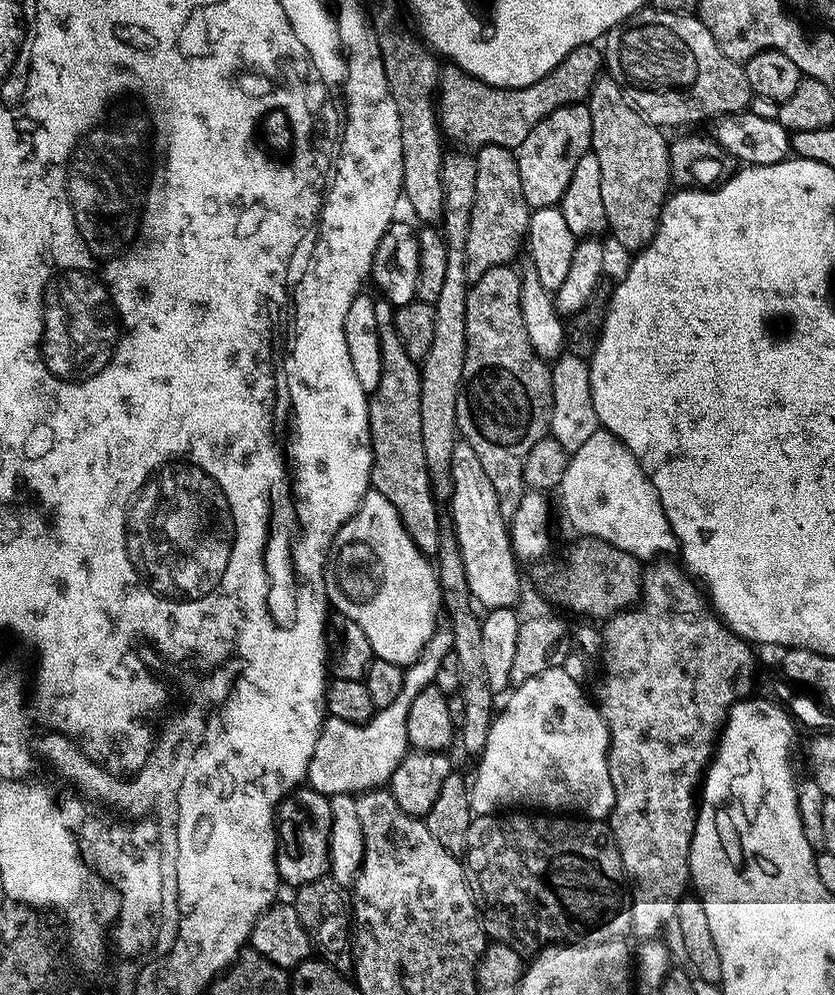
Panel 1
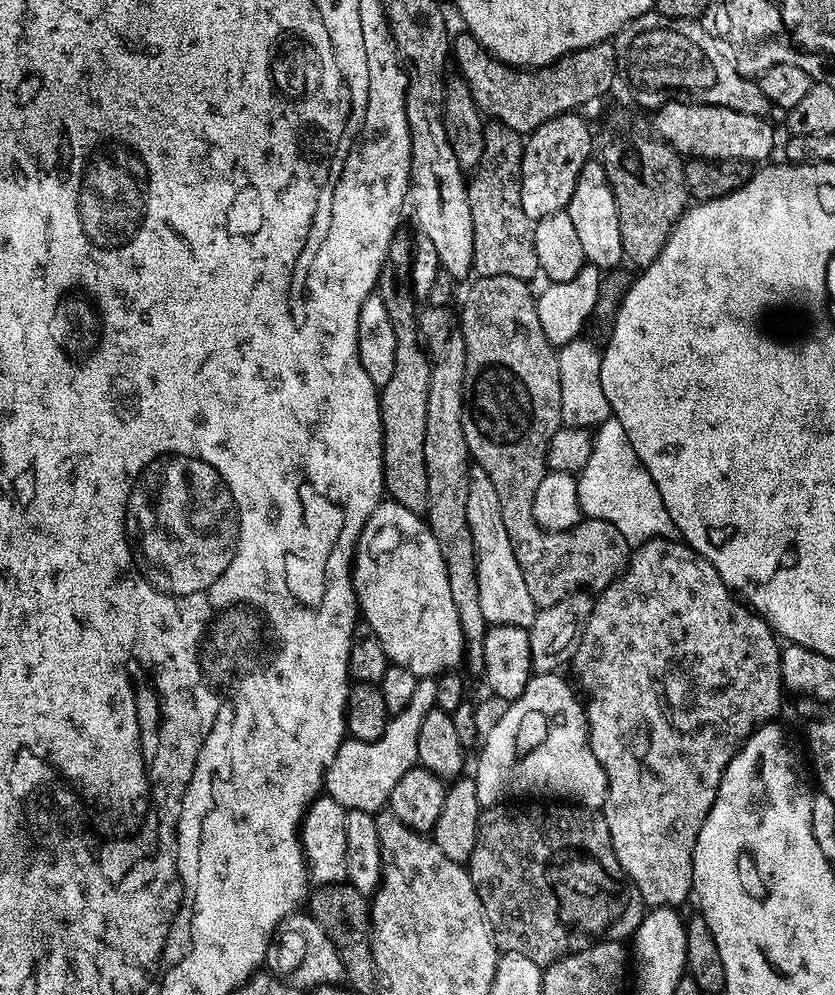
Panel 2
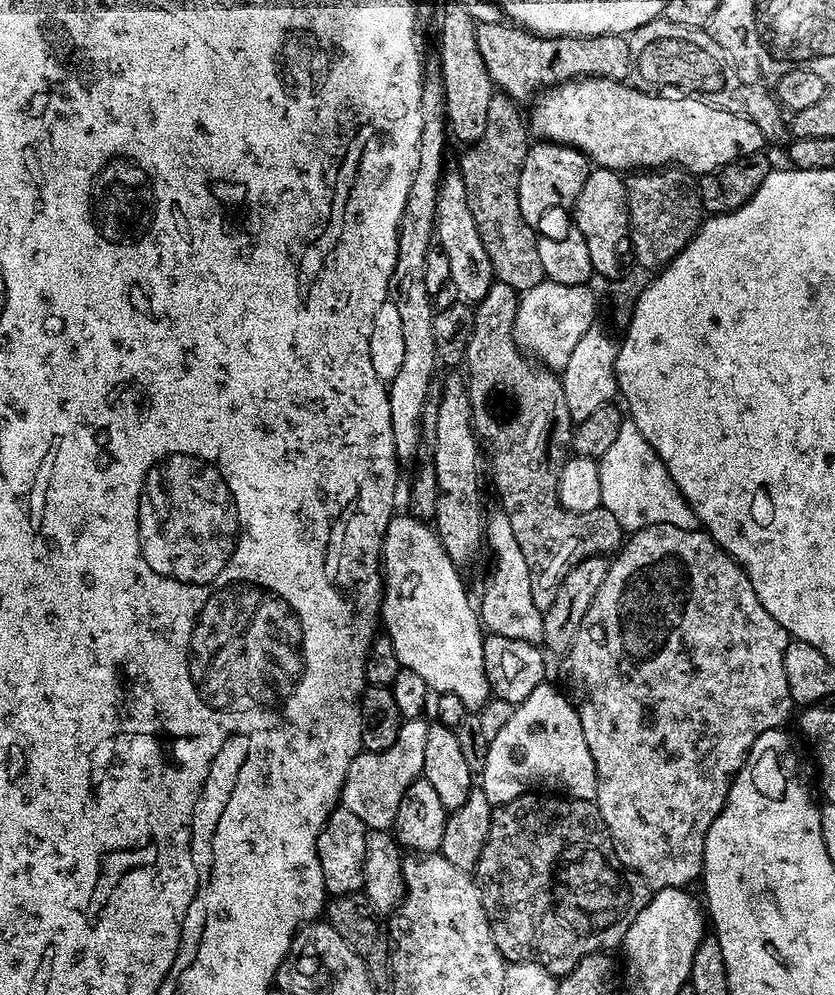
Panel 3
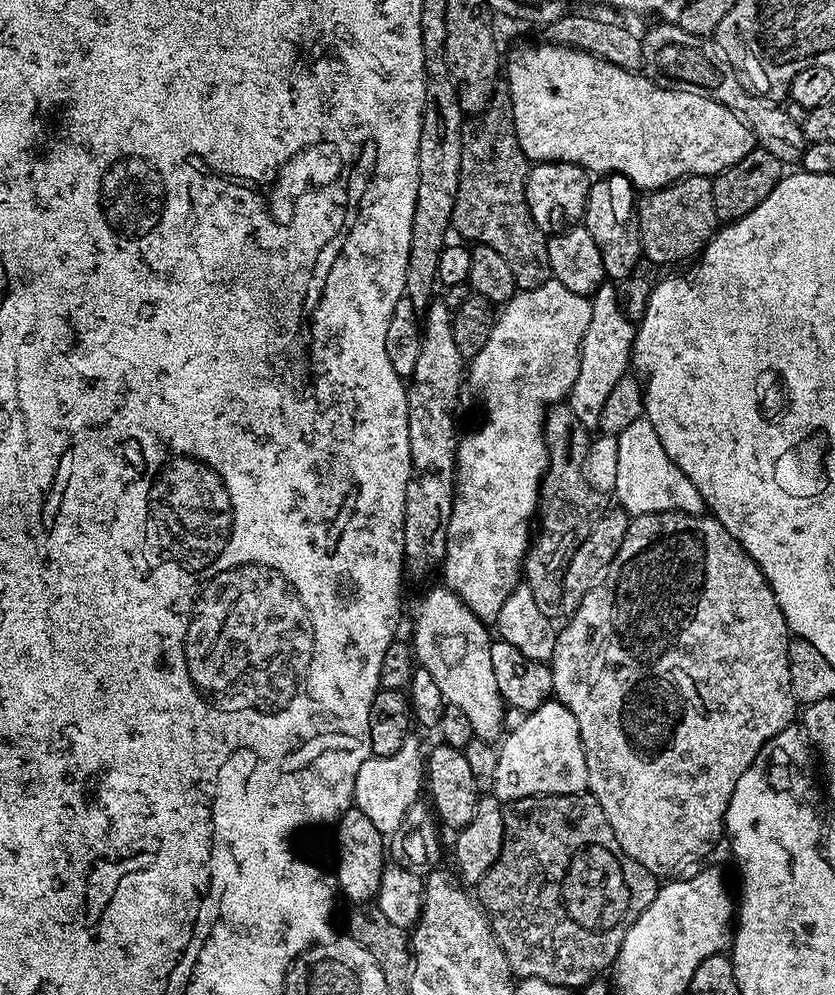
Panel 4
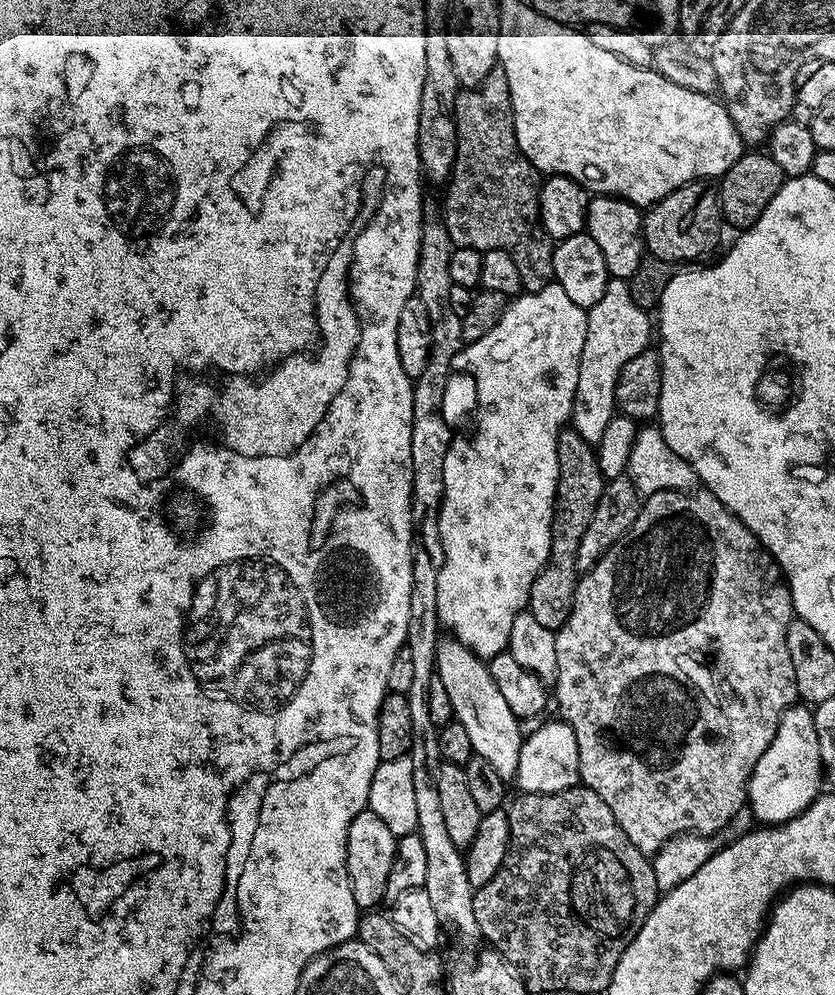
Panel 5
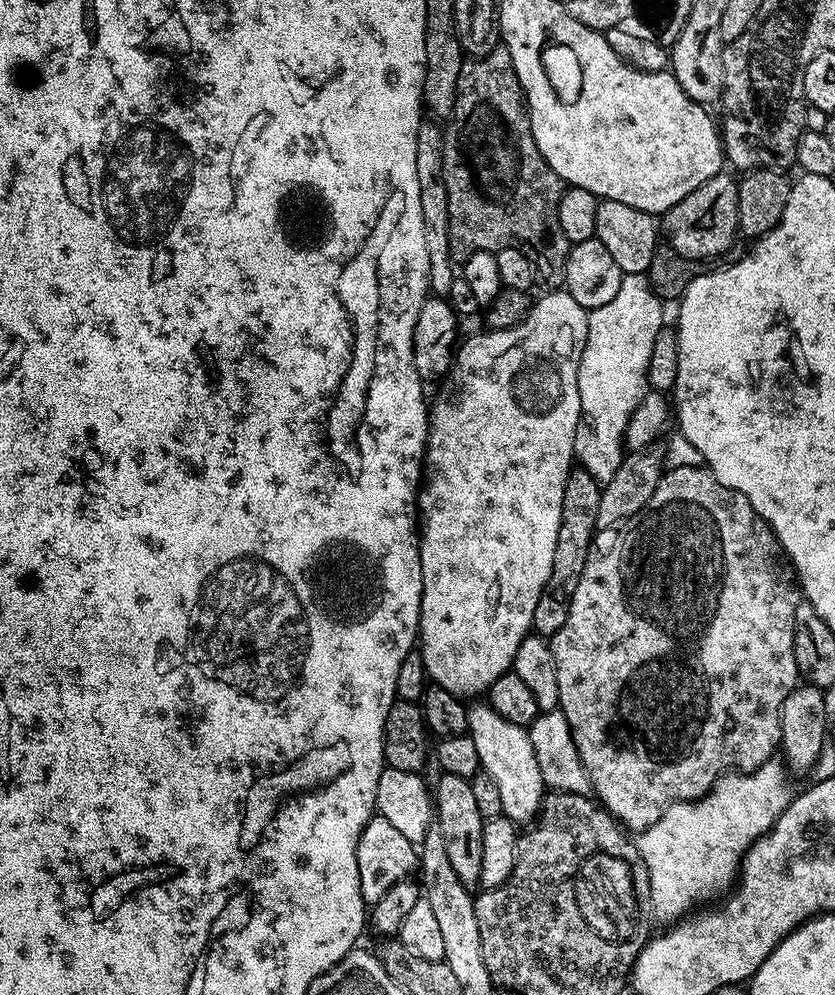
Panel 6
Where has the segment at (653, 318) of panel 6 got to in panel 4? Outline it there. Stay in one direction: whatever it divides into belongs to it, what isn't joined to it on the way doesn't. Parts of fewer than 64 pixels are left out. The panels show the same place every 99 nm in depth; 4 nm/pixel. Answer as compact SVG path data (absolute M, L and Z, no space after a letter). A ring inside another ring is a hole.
M611 283L601 284L591 301L590 326L580 343L578 378L568 393L566 403L574 410L574 415L577 416L578 422L582 422L582 426L596 430L600 427L602 406L606 406L606 398L610 395L610 390L614 390L614 382L618 382L618 378L622 378L629 371L637 325L629 320L628 315L620 308L616 289Z

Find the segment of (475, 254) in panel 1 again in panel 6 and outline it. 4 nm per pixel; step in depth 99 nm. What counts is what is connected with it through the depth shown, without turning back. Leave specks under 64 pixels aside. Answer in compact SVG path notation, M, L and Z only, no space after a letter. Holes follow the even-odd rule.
M497 46L484 56L465 59L456 87L456 105L447 124L448 132L443 133L444 185L448 195L448 234L453 249L460 251L461 248L464 254L477 250L497 253L501 248L523 246L537 261L545 260L550 267L563 269L570 242L556 213L562 181L536 148L524 92L520 89L518 74L514 74L514 62L510 62L507 48Z

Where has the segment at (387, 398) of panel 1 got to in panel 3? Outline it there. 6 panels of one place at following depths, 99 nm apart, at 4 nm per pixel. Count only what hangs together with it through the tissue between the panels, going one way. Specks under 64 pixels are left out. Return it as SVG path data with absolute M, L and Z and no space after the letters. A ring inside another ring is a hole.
M394 294L398 314L402 317L402 335L406 341L402 366L398 374L387 385L390 416L394 430L394 446L397 461L412 460L420 448L424 409L429 403L428 387L432 384L432 375L438 369L436 347L434 346L434 296L427 294Z

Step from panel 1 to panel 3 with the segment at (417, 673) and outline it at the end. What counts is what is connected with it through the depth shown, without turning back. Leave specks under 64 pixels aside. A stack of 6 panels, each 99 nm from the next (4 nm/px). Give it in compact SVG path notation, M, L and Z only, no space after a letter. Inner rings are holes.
M425 719L406 720L401 723L398 736L388 748L380 753L361 751L353 758L347 776L344 779L343 790L341 792L341 805L362 818L362 822L367 825L371 831L387 831L391 829L394 818L397 816L398 805L402 795L405 794L407 786L421 777L424 767L423 753L426 750L427 733L429 723Z

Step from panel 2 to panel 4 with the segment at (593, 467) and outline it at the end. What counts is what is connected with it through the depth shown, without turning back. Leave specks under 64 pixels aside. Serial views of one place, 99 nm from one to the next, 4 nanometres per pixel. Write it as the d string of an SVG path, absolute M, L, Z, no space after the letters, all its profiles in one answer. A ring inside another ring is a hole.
M643 416L630 423L626 430L617 435L617 440L618 471L613 491L614 496L618 498L617 503L625 512L632 516L641 516L646 513L676 511L701 515L705 511L706 505L696 484L690 481L685 472L666 454L665 448L660 444L660 437L654 432L654 426L649 418Z

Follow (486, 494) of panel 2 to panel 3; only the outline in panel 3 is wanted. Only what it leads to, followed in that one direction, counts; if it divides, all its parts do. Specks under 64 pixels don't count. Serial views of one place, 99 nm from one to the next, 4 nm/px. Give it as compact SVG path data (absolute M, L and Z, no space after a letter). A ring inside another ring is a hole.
M496 510L490 516L490 536L492 532L492 577L484 588L484 597L478 600L478 615L481 625L491 635L502 638L522 638L522 642L539 645L543 641L544 613L534 606L530 594L530 570L526 567L526 557L510 530L510 518L503 510ZM492 524L492 530L491 530Z

